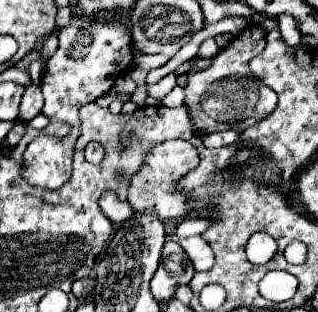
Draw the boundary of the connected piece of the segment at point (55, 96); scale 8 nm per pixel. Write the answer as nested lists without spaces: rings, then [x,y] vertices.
[[[73,16],[69,26],[59,28],[59,50],[45,62],[41,92],[45,98],[43,114],[49,120],[79,124],[79,108],[107,94],[121,74],[133,68],[133,38],[129,26],[119,18],[95,20]]]

